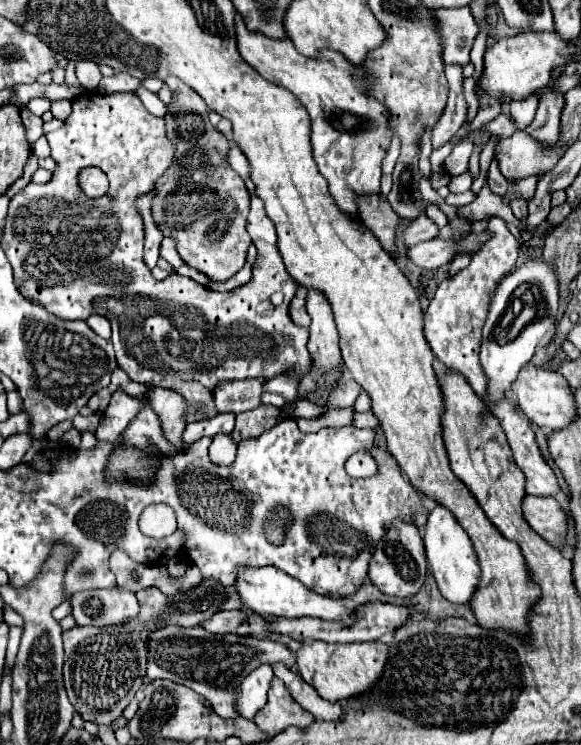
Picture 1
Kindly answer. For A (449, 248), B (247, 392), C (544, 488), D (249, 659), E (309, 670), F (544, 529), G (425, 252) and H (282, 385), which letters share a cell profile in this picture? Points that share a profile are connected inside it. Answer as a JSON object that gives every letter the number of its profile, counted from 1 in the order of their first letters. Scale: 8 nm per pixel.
{"A":1,"B":2,"C":3,"D":4,"E":5,"F":6,"G":1,"H":7}

